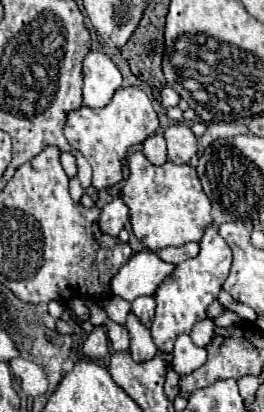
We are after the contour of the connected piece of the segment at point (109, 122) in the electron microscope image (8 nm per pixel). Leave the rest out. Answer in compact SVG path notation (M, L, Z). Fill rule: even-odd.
M127 87L127 89L117 89L111 103L101 109L79 107L75 111L69 111L63 133L67 141L77 151L81 151L83 157L91 163L93 187L107 189L117 181L121 181L121 167L127 149L135 143L143 143L149 135L157 131L157 127L159 127L159 119L151 99L141 89Z

